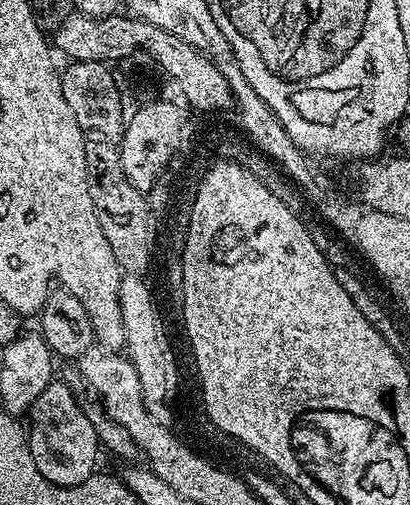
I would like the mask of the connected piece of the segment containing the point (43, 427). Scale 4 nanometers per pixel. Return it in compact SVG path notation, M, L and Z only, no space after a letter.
M59 379L49 381L38 399L34 399L30 410L32 426L27 426L26 436L28 439L28 450L32 452L34 463L42 475L46 475L48 481L56 485L81 485L87 477L93 476L96 465L96 452L101 452L102 446L96 439L96 432L90 423L90 419L84 413L84 405L76 402L76 397L72 394L72 389L68 385L63 385Z

